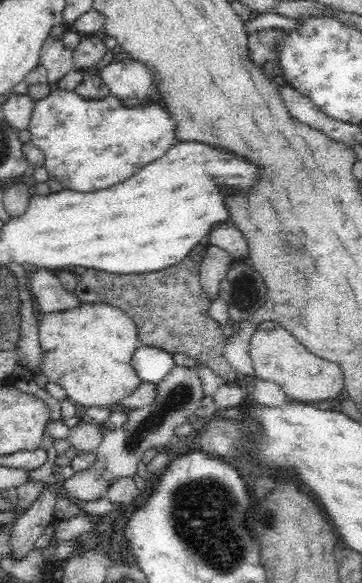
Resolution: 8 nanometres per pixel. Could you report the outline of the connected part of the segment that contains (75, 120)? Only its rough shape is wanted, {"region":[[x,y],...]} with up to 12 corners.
{"region":[[59,88],[29,142],[63,187],[120,183],[177,142],[158,105]]}

